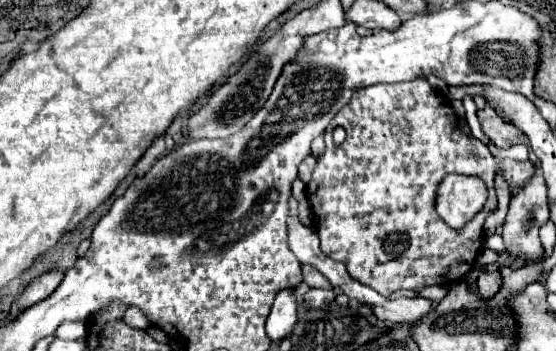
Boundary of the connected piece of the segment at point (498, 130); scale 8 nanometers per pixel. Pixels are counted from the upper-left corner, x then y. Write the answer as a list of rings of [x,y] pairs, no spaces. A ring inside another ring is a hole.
[[[491,106],[477,110],[477,118],[481,130],[497,148],[509,148],[513,144],[519,144],[519,130],[513,124],[505,122]]]

